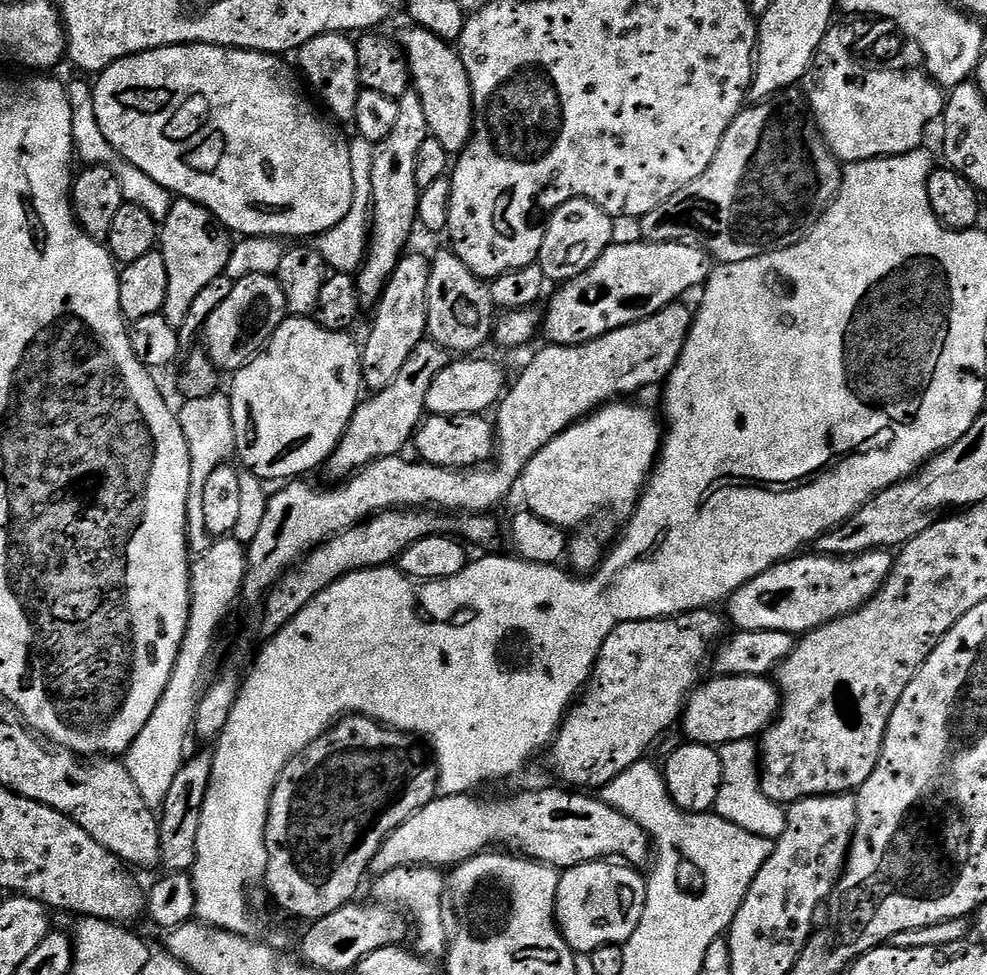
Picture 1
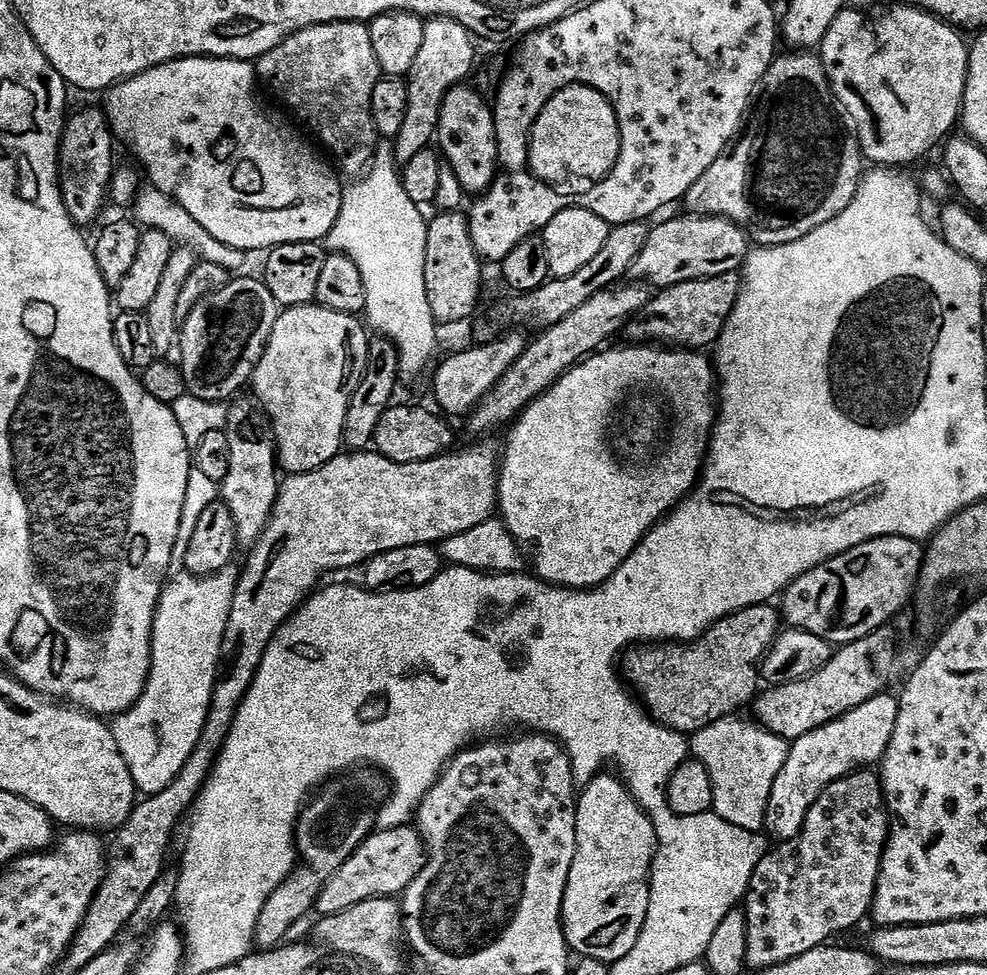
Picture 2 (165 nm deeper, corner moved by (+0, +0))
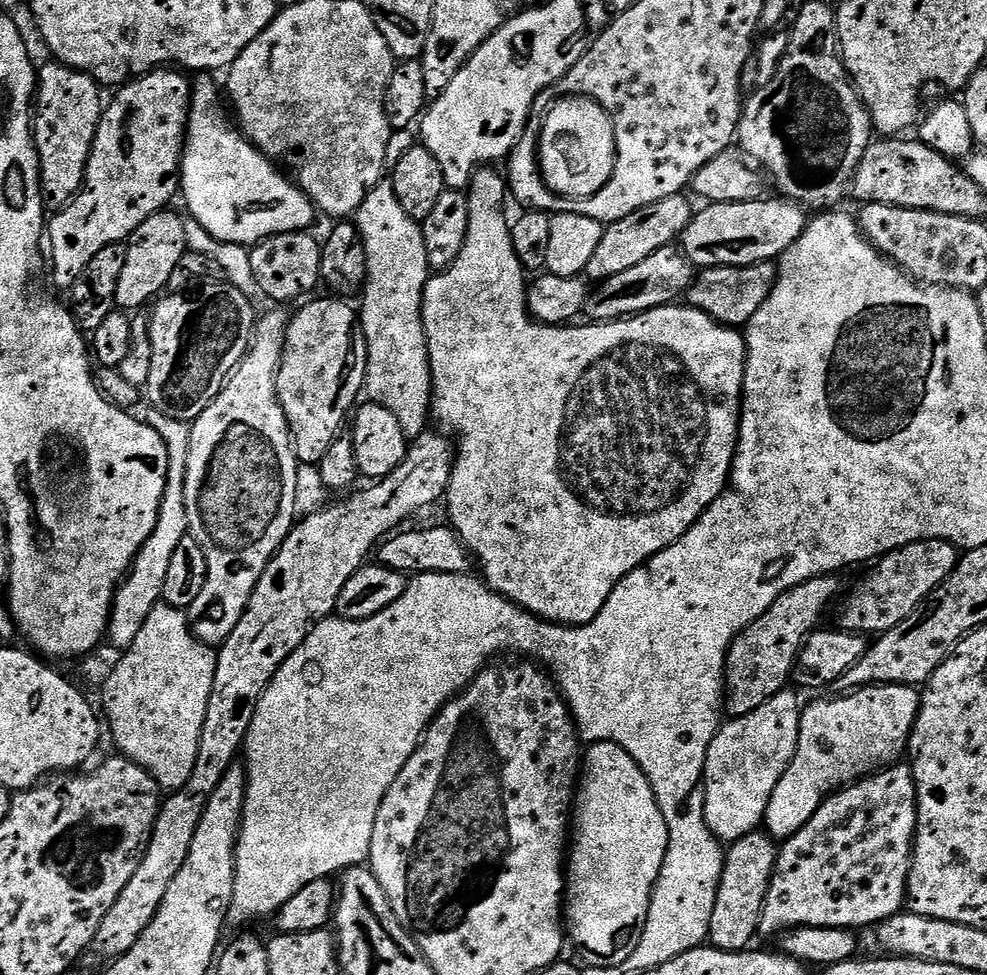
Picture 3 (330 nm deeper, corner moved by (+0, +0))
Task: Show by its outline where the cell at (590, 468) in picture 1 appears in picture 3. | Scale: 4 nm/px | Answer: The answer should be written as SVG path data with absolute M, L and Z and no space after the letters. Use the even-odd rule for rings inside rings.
M481 166L472 174L472 182L466 191L470 202L470 226L466 230L466 242L462 246L462 254L458 254L456 261L450 267L437 271L424 287L424 329L428 338L428 357L432 366L432 416L440 419L442 423L449 424L451 431L458 437L458 451L456 453L456 465L452 468L452 477L448 487L446 505L448 504L448 516L451 527L456 529L460 541L464 543L469 553L474 557L475 563L480 564L482 579L489 588L493 588L500 596L524 608L527 612L533 612L544 620L551 620L553 624L567 624L575 626L578 624L589 624L594 617L606 606L614 586L626 578L635 568L641 568L649 560L653 560L658 553L666 550L678 538L685 536L702 518L702 514L716 501L728 486L728 477L732 475L732 463L736 457L736 447L740 437L740 406L744 399L744 367L748 357L748 346L745 337L737 329L729 328L727 324L719 324L714 318L710 318L702 310L685 306L683 303L668 304L665 308L651 308L649 312L643 312L637 316L630 316L627 320L606 320L603 322L584 322L581 328L576 326L557 326L554 324L541 324L539 320L533 320L531 312L528 311L528 297L526 295L526 269L520 265L518 254L514 250L512 241L512 226L510 216L504 213L504 192L506 196L506 180L503 175L495 172L495 167Z

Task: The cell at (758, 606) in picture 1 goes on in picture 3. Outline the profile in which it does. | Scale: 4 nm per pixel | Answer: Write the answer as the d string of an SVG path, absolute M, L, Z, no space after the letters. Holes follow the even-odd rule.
M919 540L879 557L853 586L852 593L843 597L839 627L845 632L879 634L898 626L939 584L946 582L960 558L956 545L945 540Z

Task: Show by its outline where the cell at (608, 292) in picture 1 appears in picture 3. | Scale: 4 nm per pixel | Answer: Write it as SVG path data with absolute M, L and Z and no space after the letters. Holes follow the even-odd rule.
M783 198L747 200L729 204L708 204L693 215L690 226L678 244L688 261L697 269L741 268L760 264L764 260L775 261L804 232L806 212L801 205Z

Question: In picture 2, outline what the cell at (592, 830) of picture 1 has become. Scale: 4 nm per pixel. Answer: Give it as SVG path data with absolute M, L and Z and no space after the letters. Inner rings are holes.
M412 826L386 828L369 834L364 841L334 870L334 874L322 886L322 894L318 894L315 911L320 916L342 914L342 910L350 910L350 906L358 906L358 902L366 902L374 898L399 897L418 878L424 868L426 845L417 829Z

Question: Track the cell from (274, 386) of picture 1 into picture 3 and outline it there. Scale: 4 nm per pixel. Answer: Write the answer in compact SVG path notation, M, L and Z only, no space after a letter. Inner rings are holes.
M309 299L303 305L305 308L297 316L293 315L289 319L282 362L276 375L276 393L288 419L288 427L292 430L292 443L296 445L296 458L304 466L319 465L326 450L330 450L332 443L341 435L340 427L343 426L344 419L346 419L346 424L354 405L361 399L359 396L362 396L365 391L368 343L360 325L357 309L351 308L343 299L332 299L336 300Z

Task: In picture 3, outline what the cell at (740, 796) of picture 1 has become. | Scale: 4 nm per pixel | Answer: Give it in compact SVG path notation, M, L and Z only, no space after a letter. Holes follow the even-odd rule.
M785 690L762 702L758 710L750 710L750 714L733 716L721 723L714 742L708 747L702 781L702 820L712 835L719 836L721 841L740 840L763 825L766 806L770 806L770 794L774 794L778 778L786 774L786 766L790 766L794 758L801 711L799 698L792 690Z

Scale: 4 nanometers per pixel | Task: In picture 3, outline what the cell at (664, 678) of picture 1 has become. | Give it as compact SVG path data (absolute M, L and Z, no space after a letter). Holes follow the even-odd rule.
M835 575L819 576L786 590L786 594L776 599L766 614L762 614L762 618L746 626L746 630L734 638L728 648L724 667L726 712L729 717L750 714L750 710L758 710L762 702L774 698L774 694L789 687L804 639L821 627L823 620L820 619L823 618L828 603L836 595L841 595L840 584L836 580L839 579Z

